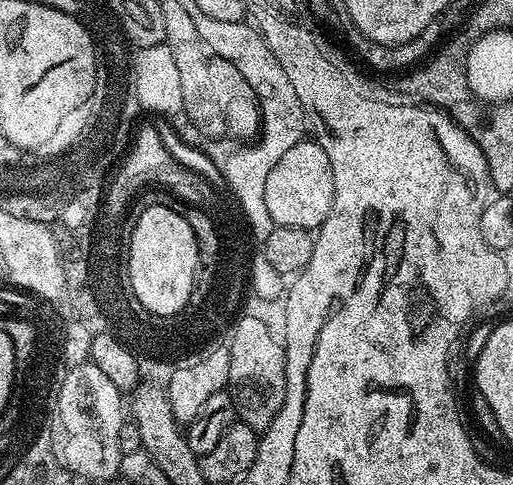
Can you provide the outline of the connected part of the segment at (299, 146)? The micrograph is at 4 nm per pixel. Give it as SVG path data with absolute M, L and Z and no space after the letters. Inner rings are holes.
M315 139L300 140L286 154L277 156L266 178L266 207L276 226L319 229L332 209L334 202L334 170L326 150Z

